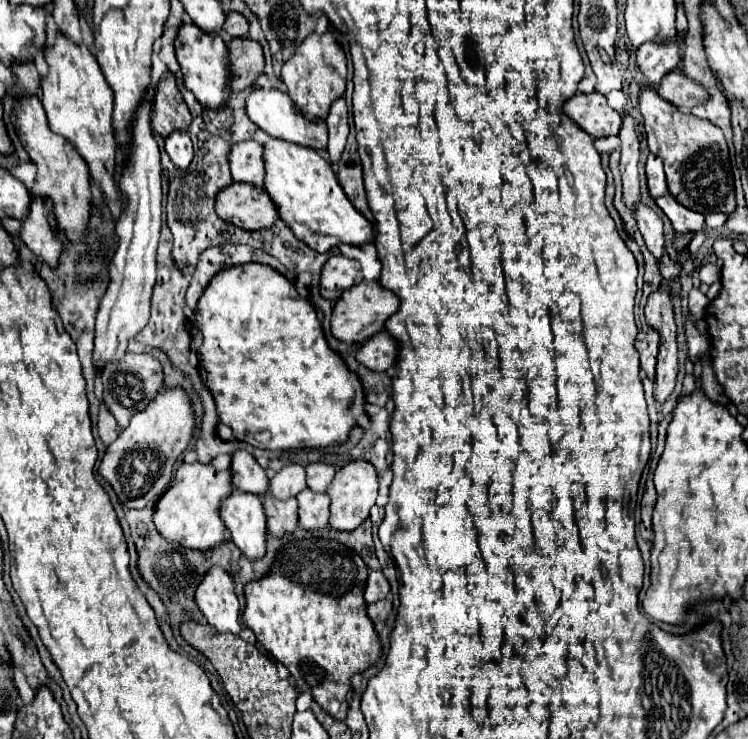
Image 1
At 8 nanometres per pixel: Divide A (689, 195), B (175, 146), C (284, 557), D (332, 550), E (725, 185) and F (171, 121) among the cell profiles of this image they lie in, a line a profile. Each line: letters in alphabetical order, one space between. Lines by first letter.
A E
B
C D
F

